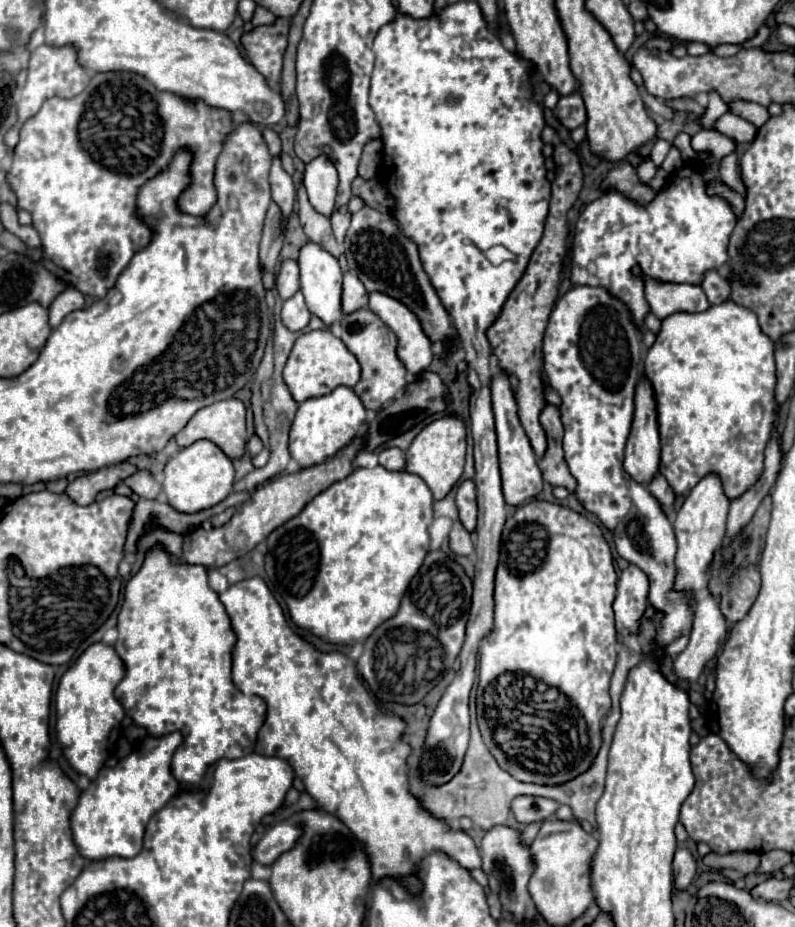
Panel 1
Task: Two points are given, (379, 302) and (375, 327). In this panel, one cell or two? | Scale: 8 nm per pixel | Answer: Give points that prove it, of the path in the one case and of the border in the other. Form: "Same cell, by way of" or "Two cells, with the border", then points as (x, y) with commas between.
Two cells, with the border (368, 307), (392, 329), (398, 338), (397, 354), (406, 366), (409, 377)

